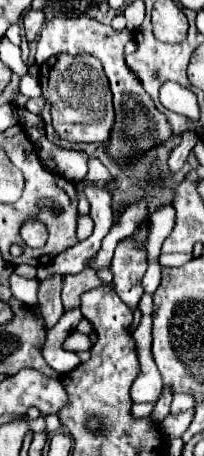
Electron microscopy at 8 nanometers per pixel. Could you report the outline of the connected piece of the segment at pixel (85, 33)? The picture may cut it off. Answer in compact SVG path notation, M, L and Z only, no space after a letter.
M79 16L79 18L53 18L47 22L41 30L39 42L37 42L37 64L43 64L49 56L55 54L93 54L97 60L101 60L104 72L109 78L111 92L113 92L113 104L115 104L115 126L113 136L109 138L109 154L117 164L123 164L125 158L133 158L145 150L149 150L155 144L161 144L171 138L171 128L165 120L165 116L155 108L149 94L143 90L137 76L127 68L123 48L131 40L131 32L125 28L121 32L115 32L111 26L105 26L97 20Z

